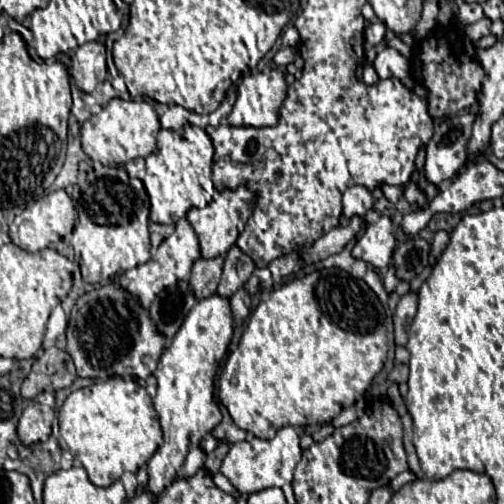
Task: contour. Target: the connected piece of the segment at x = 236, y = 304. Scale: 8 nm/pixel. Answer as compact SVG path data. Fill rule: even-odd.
M240 288L230 298L230 308L232 308L234 326L240 326L244 322L244 318L250 314L250 296L248 296L248 292L244 292L244 288Z

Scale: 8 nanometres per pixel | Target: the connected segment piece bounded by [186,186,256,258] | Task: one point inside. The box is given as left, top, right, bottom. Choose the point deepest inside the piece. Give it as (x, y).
(217, 226)

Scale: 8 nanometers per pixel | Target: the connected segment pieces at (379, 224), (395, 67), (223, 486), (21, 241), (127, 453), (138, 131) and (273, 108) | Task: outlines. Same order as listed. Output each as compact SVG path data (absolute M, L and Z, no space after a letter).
M380 216L376 222L366 224L362 236L352 248L352 256L372 264L374 268L386 268L392 260L394 244L392 220L388 216Z
M382 48L378 54L376 54L376 60L374 60L374 68L378 72L378 76L384 80L384 78L398 78L398 80L404 80L404 78L410 78L410 72L412 72L412 66L410 66L410 60L406 60L398 50L394 48Z
M221 473L213 475L213 481L215 485L222 491L231 494L235 498L239 496L239 492L230 484L230 481Z
M64 190L50 192L42 198L38 198L32 206L28 206L24 212L20 212L14 222L10 224L10 238L16 246L20 246L26 252L40 252L48 248L50 244L68 244L76 220L76 208L72 198Z
M120 376L72 392L57 412L58 425L59 420L61 443L58 443L62 449L69 451L62 454L62 468L68 470L72 464L84 466L90 482L96 486L108 486L118 480L124 470L136 472L164 442L160 420L146 388Z
M112 98L100 114L88 118L82 124L82 148L92 160L100 160L104 166L108 164L126 164L138 156L146 158L156 148L156 134L160 130L156 110L140 100L126 102L120 98Z
M279 69L245 77L228 116L232 126L276 126L288 84Z

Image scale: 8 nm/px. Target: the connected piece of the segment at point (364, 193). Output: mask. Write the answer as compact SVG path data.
M350 186L344 192L344 216L354 218L354 216L368 216L374 210L374 198L372 192L364 186Z

